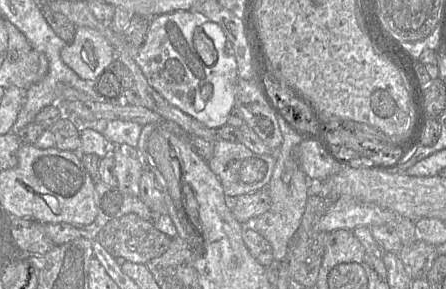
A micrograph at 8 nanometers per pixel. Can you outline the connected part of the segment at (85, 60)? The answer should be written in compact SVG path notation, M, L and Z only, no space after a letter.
M76 27L73 42L62 48L60 56L81 79L95 81L112 63L113 46L99 31Z

